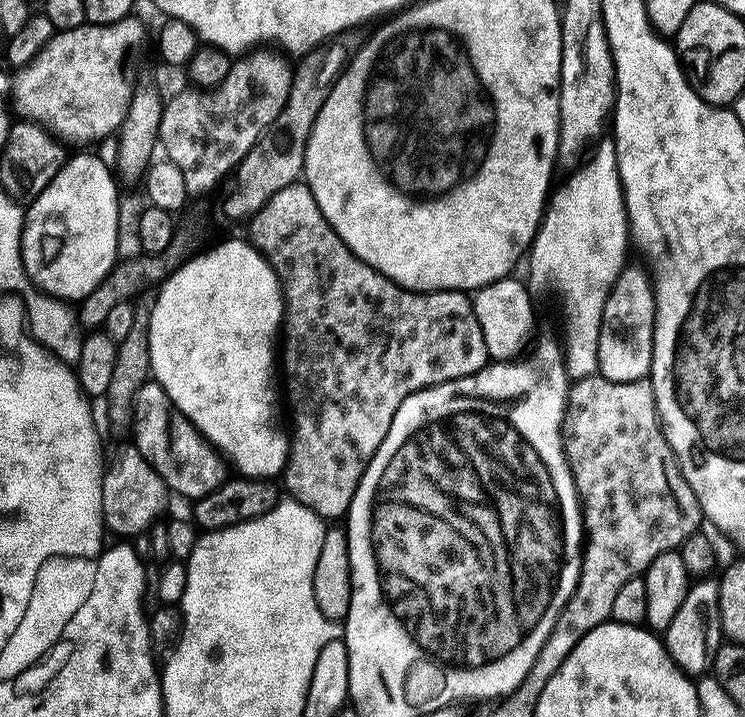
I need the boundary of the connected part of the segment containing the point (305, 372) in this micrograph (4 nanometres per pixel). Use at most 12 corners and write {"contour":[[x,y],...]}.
{"contour":[[307,183],[251,217],[284,294],[287,495],[343,517],[412,392],[489,363],[460,290],[362,262]]}

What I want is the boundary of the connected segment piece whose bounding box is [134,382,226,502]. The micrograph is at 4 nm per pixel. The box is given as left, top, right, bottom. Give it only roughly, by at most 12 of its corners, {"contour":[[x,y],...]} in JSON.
{"contour":[[162,385],[137,390],[134,443],[169,493],[200,500],[225,461]]}

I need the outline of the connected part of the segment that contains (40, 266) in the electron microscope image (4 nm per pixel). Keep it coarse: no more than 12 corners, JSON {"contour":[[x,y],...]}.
{"contour":[[69,155],[27,205],[31,287],[79,302],[118,260],[118,180]]}

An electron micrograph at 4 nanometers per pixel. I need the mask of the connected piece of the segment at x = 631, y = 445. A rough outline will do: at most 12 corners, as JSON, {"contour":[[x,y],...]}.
{"contour":[[651,379],[568,395],[580,581],[524,679],[544,683],[702,513]]}

